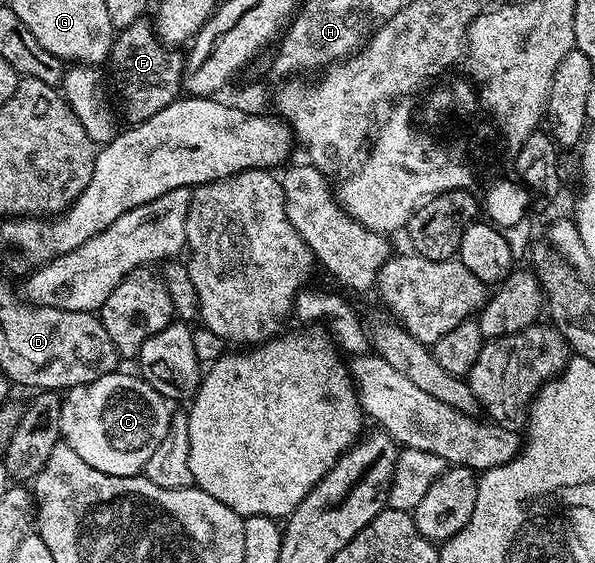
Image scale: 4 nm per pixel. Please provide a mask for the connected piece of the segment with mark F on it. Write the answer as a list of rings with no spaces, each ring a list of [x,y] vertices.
[[[150,20],[138,21],[116,32],[115,40],[111,43],[110,65],[111,77],[115,80],[113,93],[117,98],[118,108],[121,113],[123,108],[131,125],[153,119],[157,111],[169,107],[169,103],[173,103],[180,96],[183,88],[184,54],[164,45]]]

